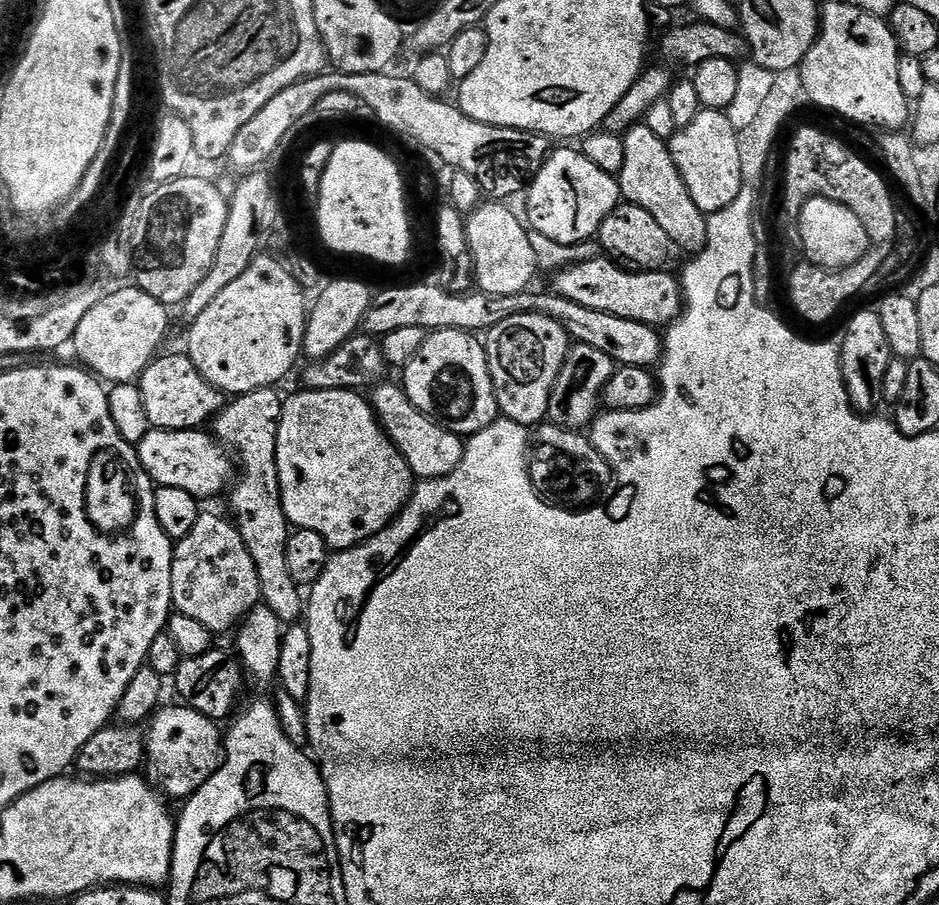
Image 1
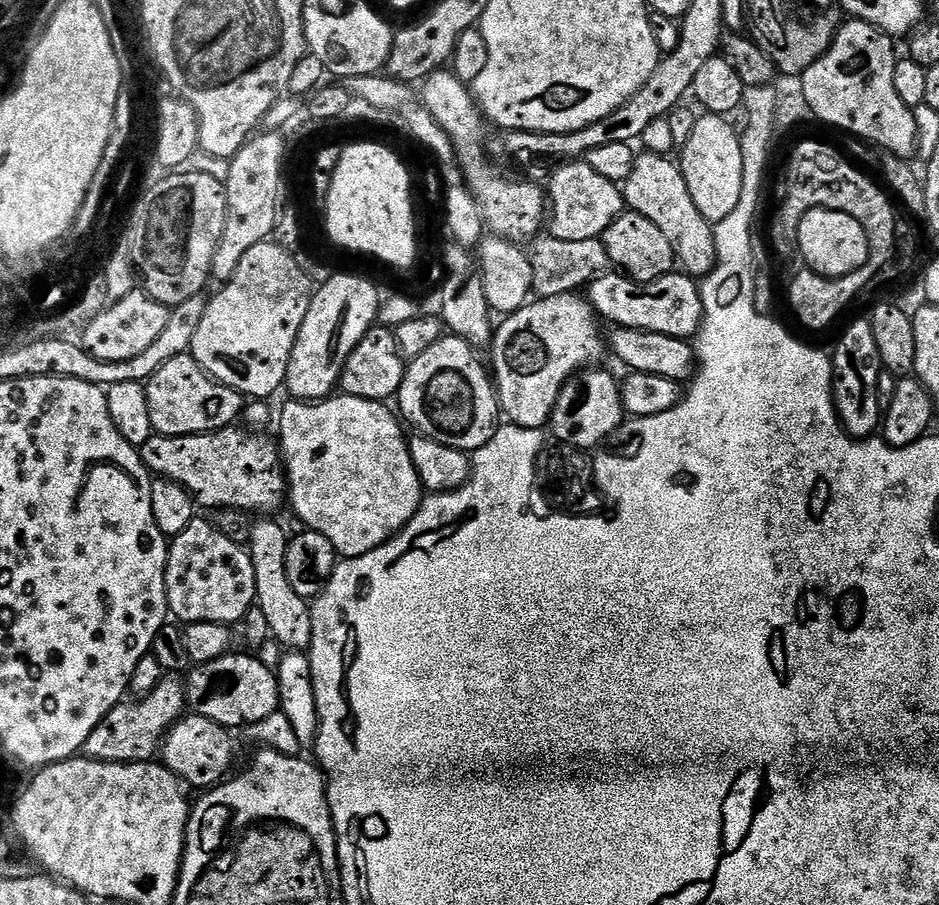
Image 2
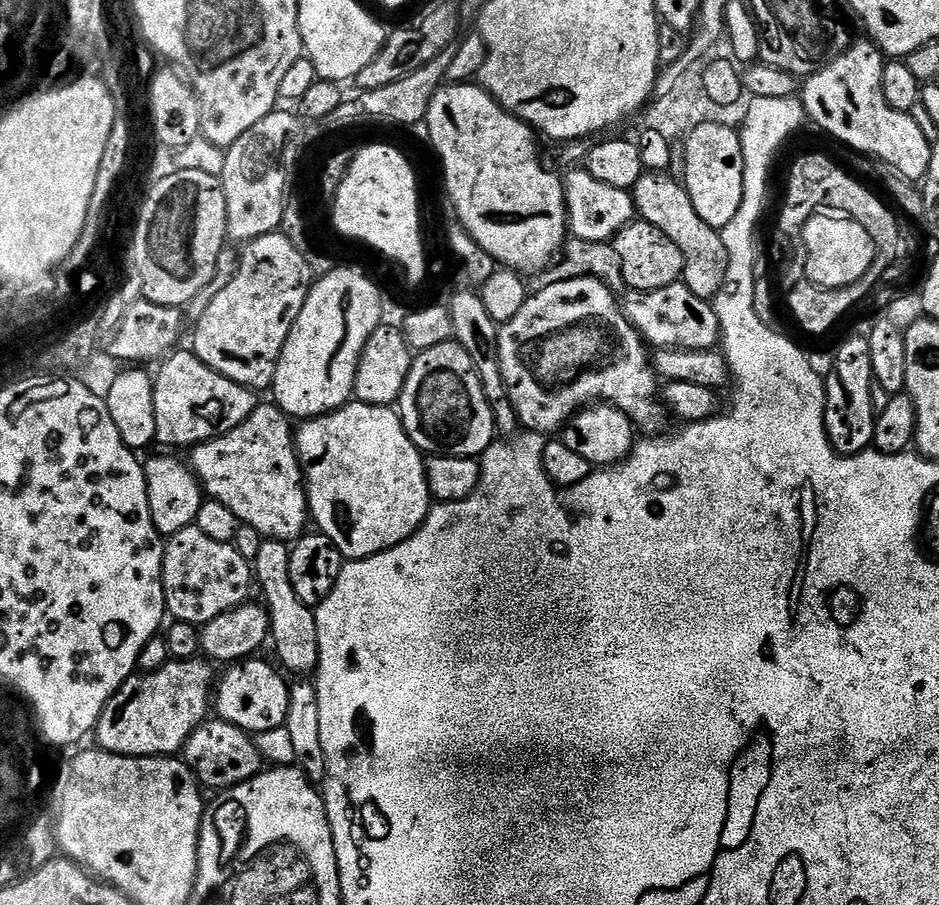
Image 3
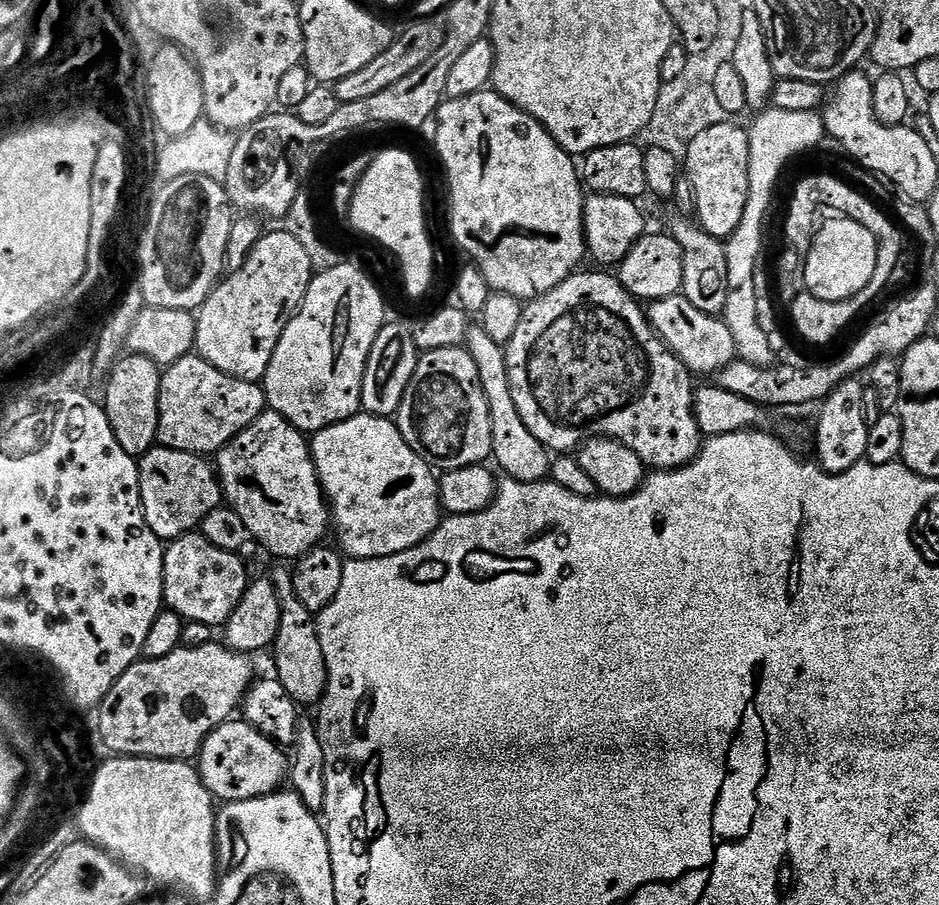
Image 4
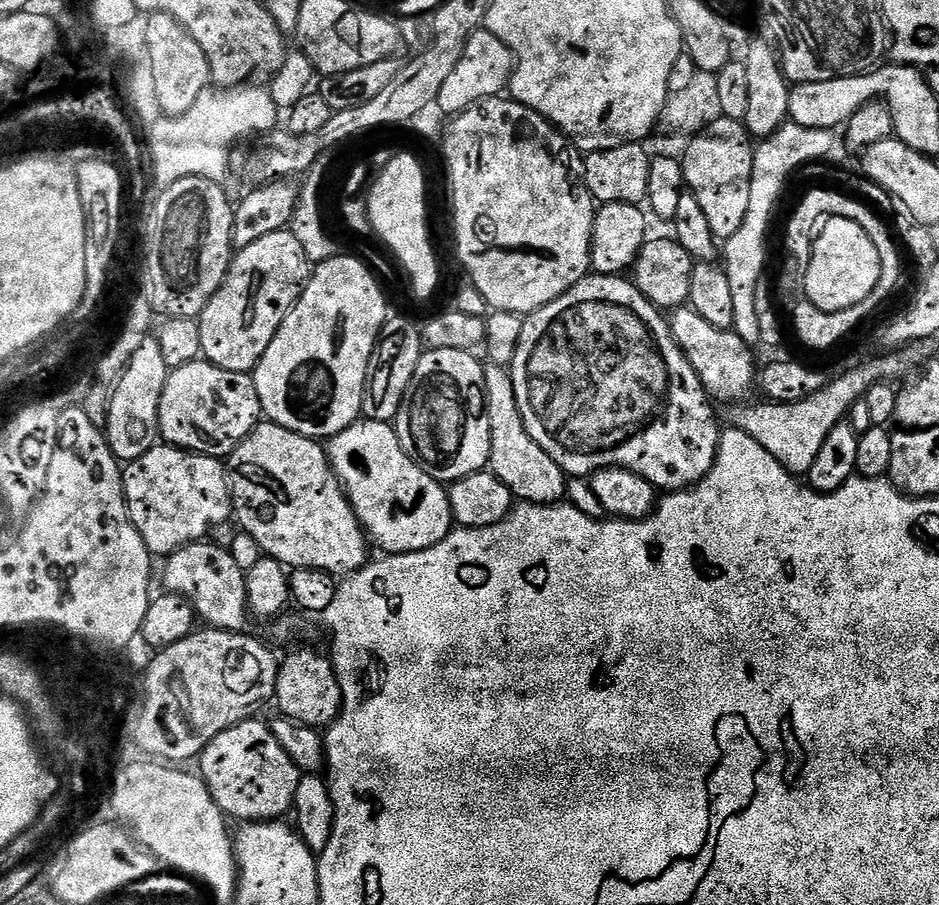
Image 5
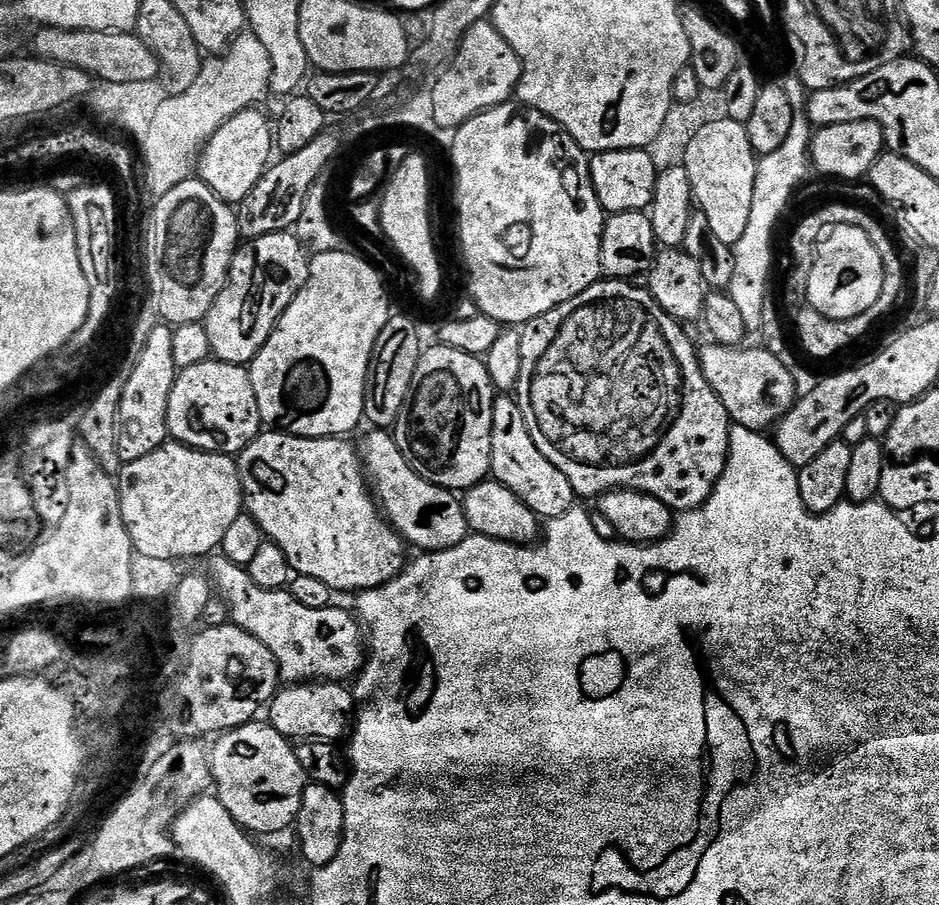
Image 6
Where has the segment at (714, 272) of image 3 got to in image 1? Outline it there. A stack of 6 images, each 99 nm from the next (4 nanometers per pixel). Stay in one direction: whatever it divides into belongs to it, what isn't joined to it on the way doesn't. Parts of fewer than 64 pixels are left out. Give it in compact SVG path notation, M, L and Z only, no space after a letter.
M643 122L633 124L623 138L625 153L618 177L621 197L629 204L647 210L679 251L681 248L687 254L701 252L708 237L708 216L694 206L694 198L690 198L690 190L686 190L686 182L682 182L682 174L678 174L678 166L674 166L669 141L658 138L658 134Z

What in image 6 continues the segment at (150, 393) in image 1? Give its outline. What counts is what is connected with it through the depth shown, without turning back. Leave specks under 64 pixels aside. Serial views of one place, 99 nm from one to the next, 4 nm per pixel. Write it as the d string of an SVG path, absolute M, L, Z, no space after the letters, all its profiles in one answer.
M210 358L198 366L179 369L168 403L168 435L177 444L196 448L200 452L217 452L223 456L239 457L240 451L262 431L258 397L254 395L251 371L243 364L227 364Z

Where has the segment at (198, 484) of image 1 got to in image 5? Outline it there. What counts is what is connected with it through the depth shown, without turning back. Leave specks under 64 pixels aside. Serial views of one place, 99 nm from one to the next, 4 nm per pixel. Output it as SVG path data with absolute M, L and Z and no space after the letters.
M261 422L257 424L254 431L232 451L231 456L227 457L226 467L228 469L228 488L232 491L232 511L234 513L235 523L239 525L244 532L254 538L254 541L257 542L263 555L273 556L279 564L284 565L284 567L289 570L313 568L314 570L328 572L337 578L349 576L352 572L356 572L359 568L369 563L370 555L368 556L368 548L370 549L370 541L364 529L360 527L360 519L354 514L352 503L348 500L347 494L344 493L340 481L337 480L336 473L332 471L332 463L328 461L325 445L321 443L321 441L311 440L308 436L291 432L271 422Z

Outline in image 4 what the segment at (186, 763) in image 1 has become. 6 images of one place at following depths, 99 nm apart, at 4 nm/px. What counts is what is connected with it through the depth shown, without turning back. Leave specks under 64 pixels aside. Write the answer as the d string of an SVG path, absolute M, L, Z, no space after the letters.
M233 718L215 728L206 738L200 748L198 771L202 782L217 801L262 798L277 791L289 775L289 757L280 752L283 752L281 745L251 728L243 719Z

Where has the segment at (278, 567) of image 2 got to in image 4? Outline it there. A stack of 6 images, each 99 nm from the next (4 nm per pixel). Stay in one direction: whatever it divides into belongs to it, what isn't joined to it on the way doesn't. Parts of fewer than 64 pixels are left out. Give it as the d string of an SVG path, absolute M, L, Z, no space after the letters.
M286 567L276 568L270 573L272 585L276 588L278 602L280 603L280 621L278 634L274 645L276 652L275 679L282 682L286 694L294 698L297 706L304 704L319 705L324 699L324 691L328 685L328 667L326 658L322 654L322 642L316 633L317 617L302 602L298 602L298 594L294 594L294 582L291 571Z

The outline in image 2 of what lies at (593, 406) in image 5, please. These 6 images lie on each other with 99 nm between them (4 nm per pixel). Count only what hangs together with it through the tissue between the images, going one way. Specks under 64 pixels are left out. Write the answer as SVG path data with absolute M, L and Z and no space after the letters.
M569 294L533 299L501 320L490 349L498 403L515 427L543 429L543 424L545 427L552 419L564 383L577 372L599 365L606 356L606 340L602 332L600 336L597 314L583 295Z

